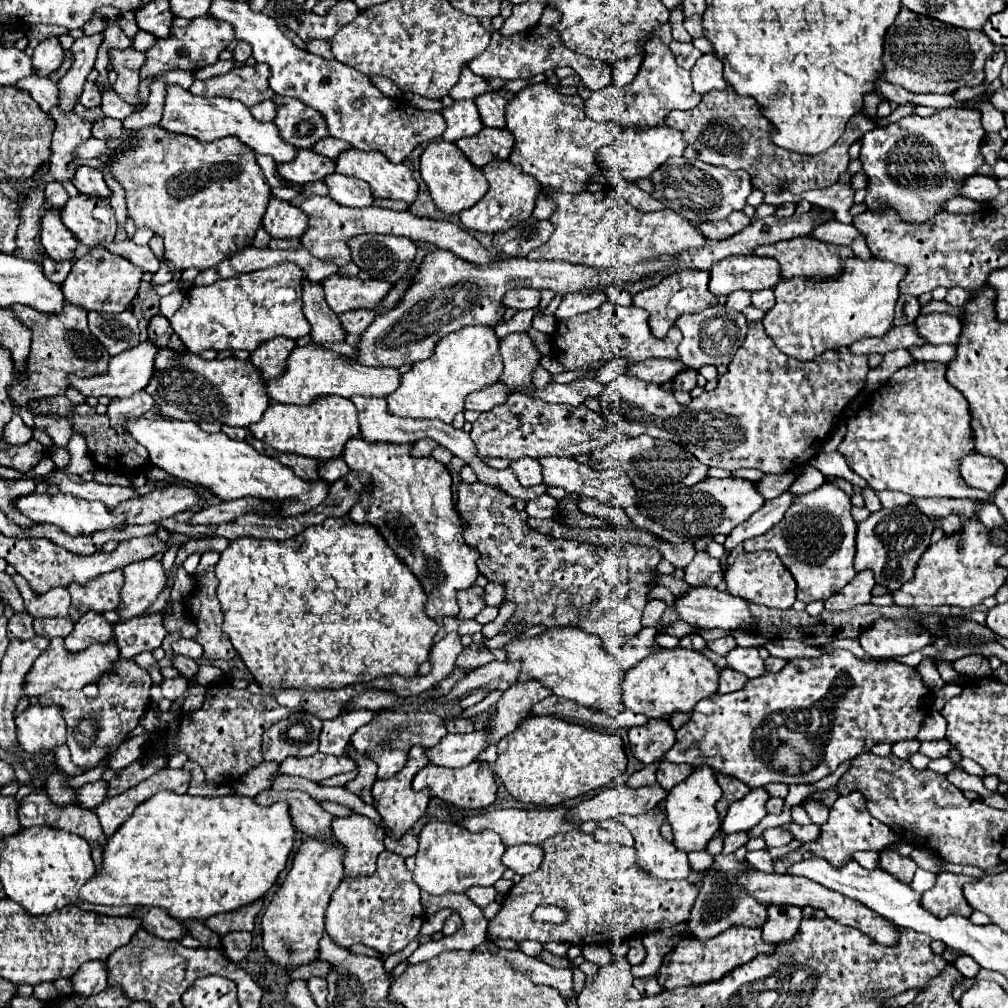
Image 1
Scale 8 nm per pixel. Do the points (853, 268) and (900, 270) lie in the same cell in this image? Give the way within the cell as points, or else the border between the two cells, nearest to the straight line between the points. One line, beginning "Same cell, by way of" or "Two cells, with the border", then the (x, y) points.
Same cell, by way of (877, 276)

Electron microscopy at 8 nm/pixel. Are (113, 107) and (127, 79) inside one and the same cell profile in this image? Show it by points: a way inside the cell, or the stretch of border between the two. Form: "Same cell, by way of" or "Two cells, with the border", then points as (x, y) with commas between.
Two cells, with the border (111, 86), (115, 94), (118, 94), (118, 97), (123, 102), (134, 106), (136, 111)

